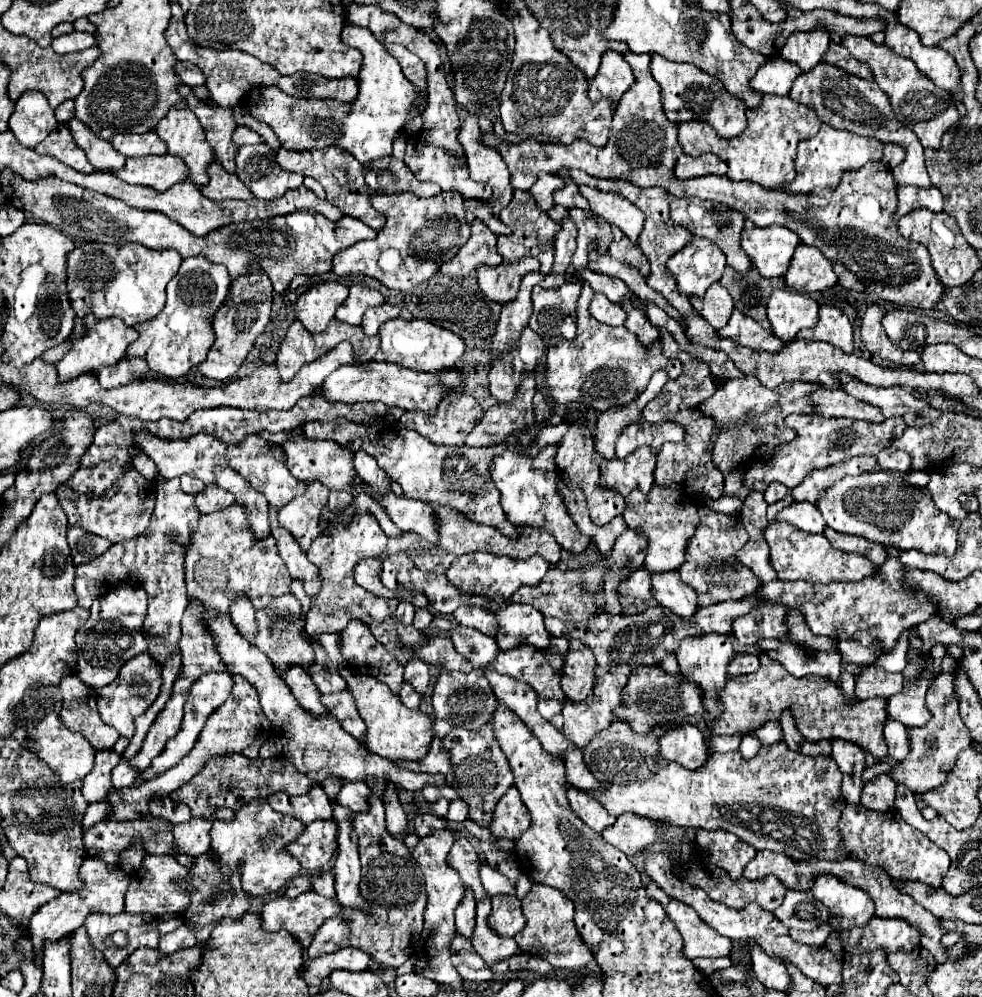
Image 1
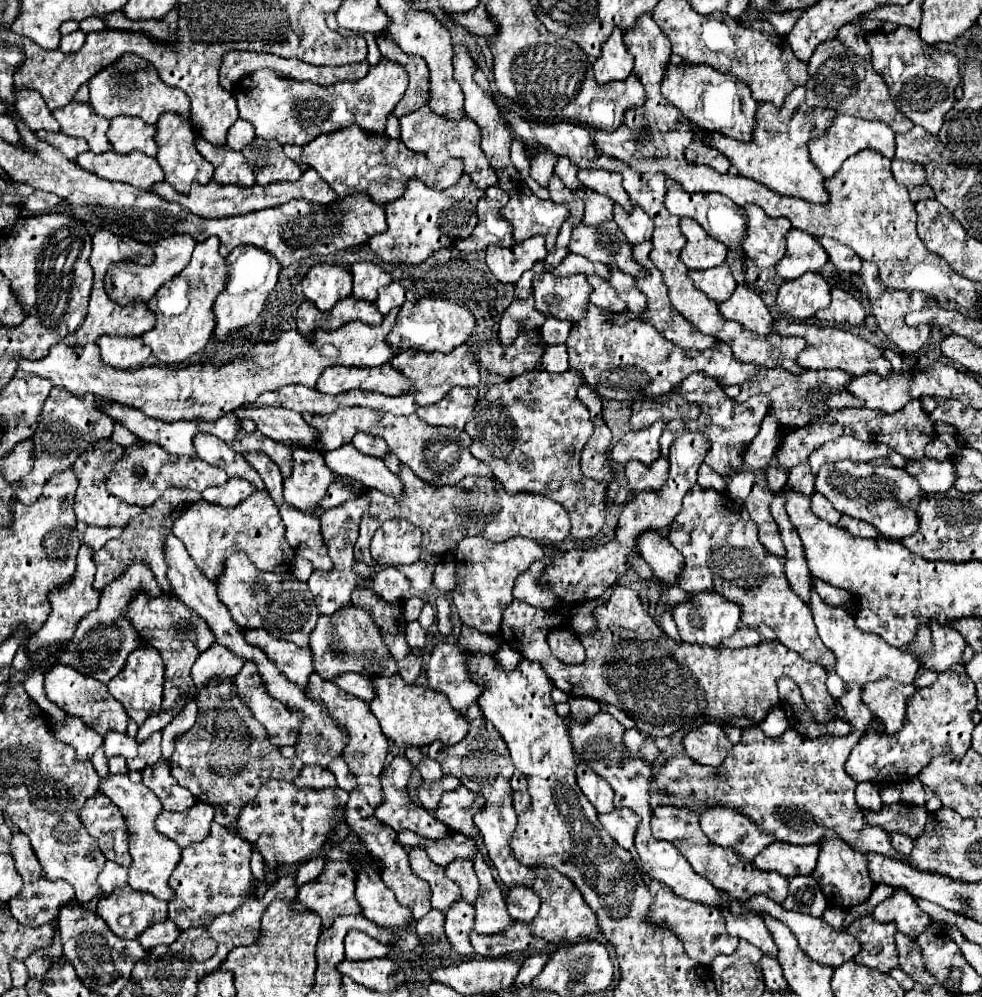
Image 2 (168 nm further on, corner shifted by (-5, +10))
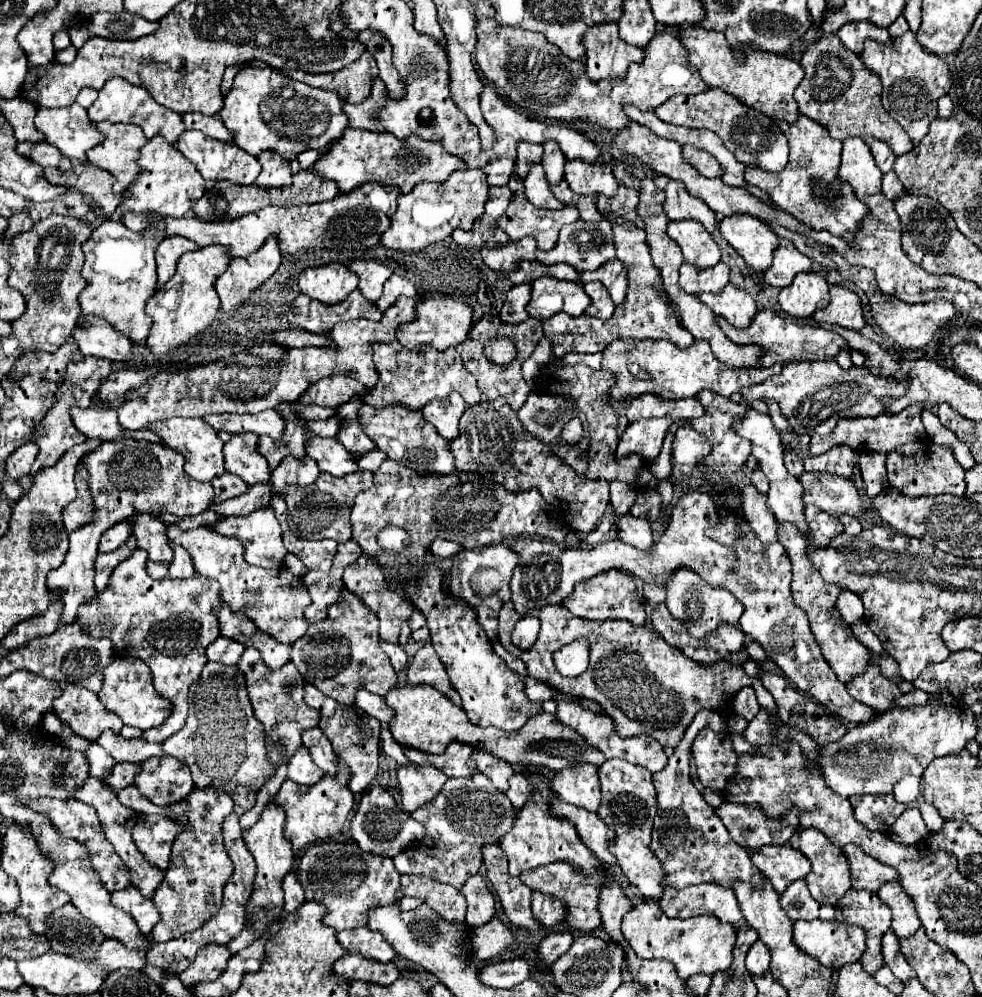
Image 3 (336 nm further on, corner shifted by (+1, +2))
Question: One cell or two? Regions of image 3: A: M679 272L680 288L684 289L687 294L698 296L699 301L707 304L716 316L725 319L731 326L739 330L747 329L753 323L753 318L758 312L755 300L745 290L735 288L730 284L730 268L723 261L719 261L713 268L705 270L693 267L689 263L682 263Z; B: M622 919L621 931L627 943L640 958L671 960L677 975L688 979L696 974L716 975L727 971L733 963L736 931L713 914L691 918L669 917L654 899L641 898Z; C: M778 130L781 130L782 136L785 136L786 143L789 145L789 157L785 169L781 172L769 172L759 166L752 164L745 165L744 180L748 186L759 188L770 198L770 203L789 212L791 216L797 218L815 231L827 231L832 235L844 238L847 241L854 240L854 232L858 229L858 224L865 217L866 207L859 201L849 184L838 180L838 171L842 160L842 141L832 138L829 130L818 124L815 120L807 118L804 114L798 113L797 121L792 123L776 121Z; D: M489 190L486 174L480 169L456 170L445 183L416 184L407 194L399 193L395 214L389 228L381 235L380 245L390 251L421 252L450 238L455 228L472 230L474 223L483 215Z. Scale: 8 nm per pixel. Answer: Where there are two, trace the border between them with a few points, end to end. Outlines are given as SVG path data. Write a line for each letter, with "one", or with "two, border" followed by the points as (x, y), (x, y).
A: two, border (729, 284), (717, 294), (702, 292), (697, 295)
B: one
C: one
D: one

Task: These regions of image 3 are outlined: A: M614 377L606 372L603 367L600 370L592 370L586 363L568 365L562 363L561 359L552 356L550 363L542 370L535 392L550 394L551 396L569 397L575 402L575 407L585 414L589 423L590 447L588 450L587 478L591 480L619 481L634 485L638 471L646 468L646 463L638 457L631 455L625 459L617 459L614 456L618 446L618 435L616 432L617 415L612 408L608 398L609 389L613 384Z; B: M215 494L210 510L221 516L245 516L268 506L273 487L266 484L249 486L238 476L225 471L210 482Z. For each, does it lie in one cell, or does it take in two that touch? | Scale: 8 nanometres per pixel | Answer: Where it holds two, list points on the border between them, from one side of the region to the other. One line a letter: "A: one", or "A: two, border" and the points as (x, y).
A: one
B: two, border (249, 486), (239, 495), (212, 504)

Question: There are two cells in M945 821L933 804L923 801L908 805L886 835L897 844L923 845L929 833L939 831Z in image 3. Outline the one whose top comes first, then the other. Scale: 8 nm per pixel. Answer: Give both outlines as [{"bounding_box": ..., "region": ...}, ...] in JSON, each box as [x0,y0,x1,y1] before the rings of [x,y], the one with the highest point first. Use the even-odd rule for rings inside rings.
[{"bounding_box":[917,801,946,833],"region":[[[925,801],[917,803],[917,806],[919,807],[921,817],[923,818],[927,828],[930,830],[930,833],[939,831],[946,820],[940,816],[937,808],[935,808],[933,804],[929,804]]]},{"bounding_box":[886,804,929,845],"region":[[[917,804],[908,805],[899,815],[897,821],[889,827],[886,835],[894,843],[903,845],[923,845],[929,836],[927,828]]]}]

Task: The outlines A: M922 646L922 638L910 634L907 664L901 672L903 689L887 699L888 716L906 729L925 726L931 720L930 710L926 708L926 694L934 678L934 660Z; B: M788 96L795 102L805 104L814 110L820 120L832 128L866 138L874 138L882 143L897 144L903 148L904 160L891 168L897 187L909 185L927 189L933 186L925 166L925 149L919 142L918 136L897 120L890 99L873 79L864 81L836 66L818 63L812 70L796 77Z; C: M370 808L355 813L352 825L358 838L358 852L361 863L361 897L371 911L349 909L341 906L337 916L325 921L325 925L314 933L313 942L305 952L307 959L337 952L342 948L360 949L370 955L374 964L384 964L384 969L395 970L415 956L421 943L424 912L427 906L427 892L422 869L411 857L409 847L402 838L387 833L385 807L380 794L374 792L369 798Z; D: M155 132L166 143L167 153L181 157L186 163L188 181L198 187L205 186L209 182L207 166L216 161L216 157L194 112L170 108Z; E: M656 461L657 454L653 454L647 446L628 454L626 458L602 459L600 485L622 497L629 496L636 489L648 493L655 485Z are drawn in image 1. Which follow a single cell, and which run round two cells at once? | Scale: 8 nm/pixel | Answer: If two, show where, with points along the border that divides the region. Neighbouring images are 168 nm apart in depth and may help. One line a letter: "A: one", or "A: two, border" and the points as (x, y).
A: one
B: one
C: one
D: one
E: one

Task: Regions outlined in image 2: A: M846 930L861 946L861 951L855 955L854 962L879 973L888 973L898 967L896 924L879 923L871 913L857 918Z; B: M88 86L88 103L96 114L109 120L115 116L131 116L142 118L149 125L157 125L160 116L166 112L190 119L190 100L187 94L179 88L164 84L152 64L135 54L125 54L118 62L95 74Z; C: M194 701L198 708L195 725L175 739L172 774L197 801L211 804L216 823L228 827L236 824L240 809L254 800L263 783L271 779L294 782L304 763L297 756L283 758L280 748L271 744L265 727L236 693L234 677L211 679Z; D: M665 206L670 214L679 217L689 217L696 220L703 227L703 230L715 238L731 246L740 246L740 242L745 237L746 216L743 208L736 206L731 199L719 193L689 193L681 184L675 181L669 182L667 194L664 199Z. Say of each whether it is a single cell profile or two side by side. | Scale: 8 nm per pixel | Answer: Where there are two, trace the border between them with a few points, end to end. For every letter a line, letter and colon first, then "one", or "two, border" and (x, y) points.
A: one
B: one
C: one
D: one

